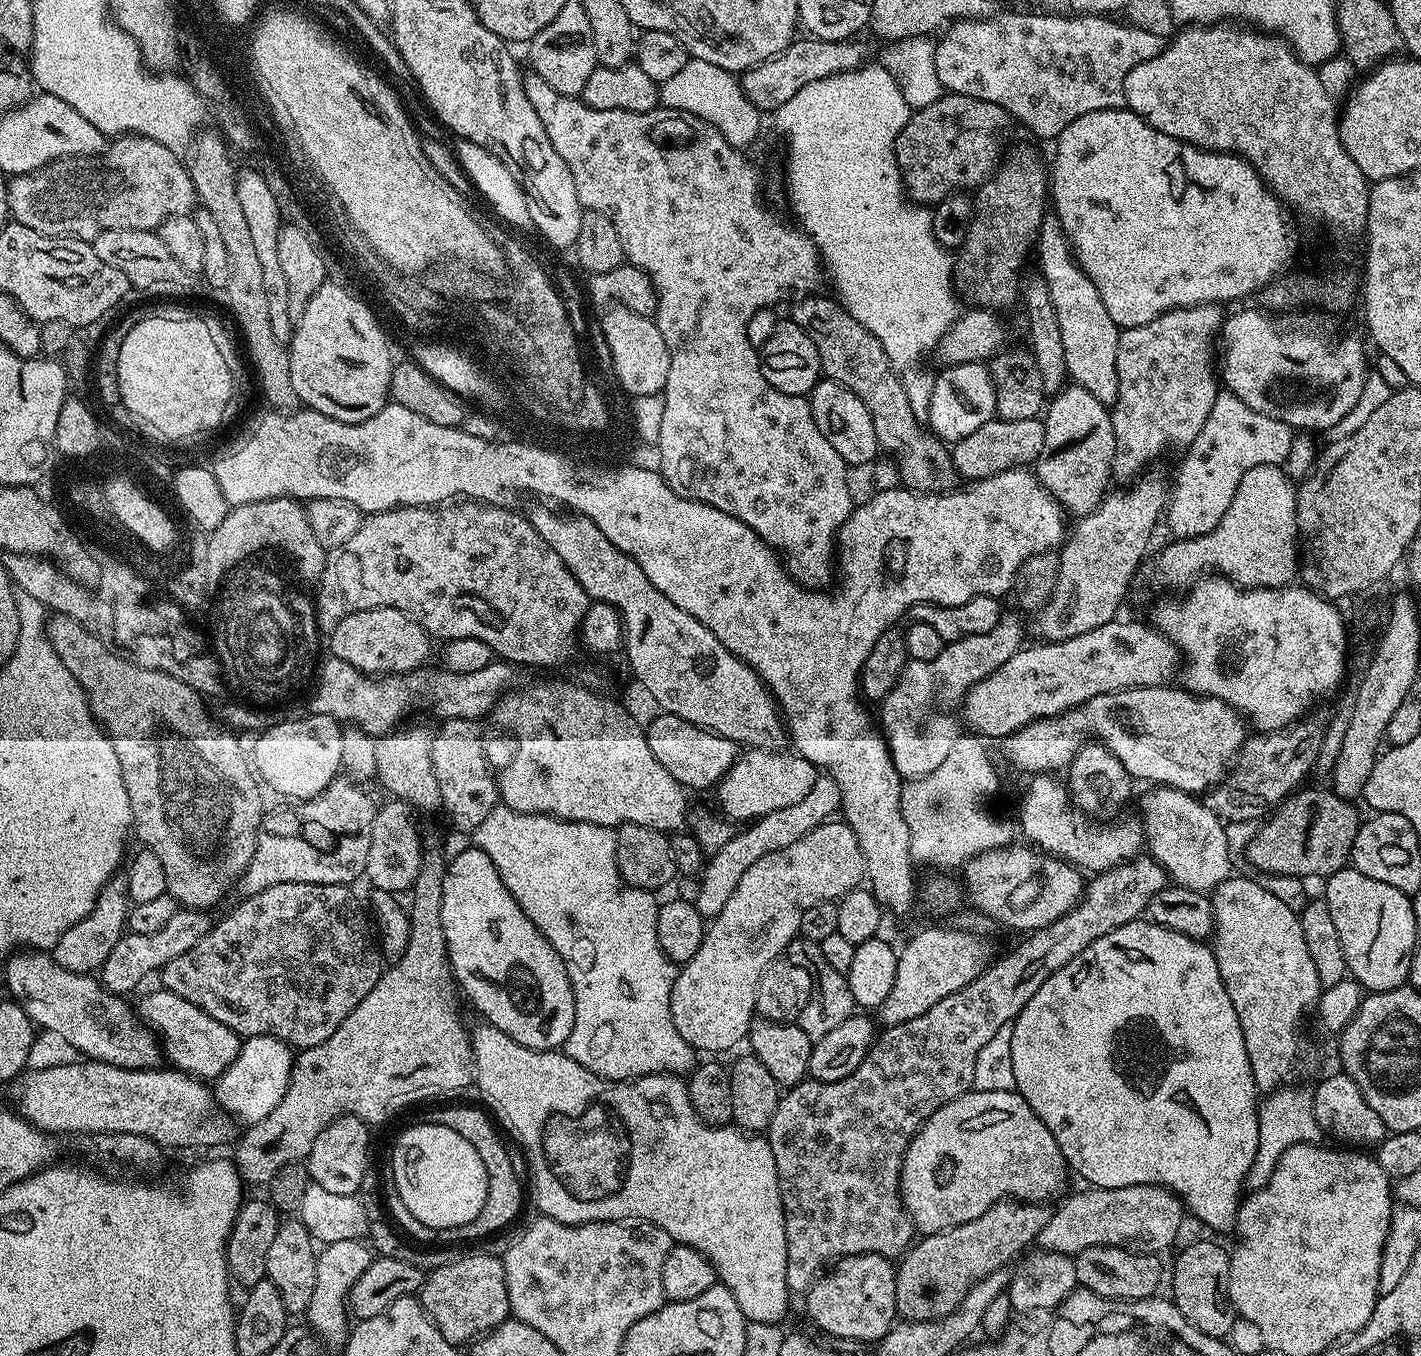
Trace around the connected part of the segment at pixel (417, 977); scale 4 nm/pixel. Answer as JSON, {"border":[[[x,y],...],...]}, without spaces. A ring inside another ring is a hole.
{"border":[[[425,831],[422,843],[421,868],[410,889],[412,908],[407,909],[410,927],[404,957],[385,967],[378,982],[374,982],[374,990],[370,990],[370,994],[366,994],[366,998],[362,998],[362,1002],[350,1010],[342,1026],[338,1026],[338,1030],[334,1030],[326,1042],[303,1049],[295,1057],[292,1080],[286,1094],[282,1094],[282,1102],[278,1102],[278,1106],[274,1106],[274,1110],[270,1110],[262,1122],[249,1127],[248,1133],[241,1138],[236,1148],[234,1163],[245,1185],[267,1186],[278,1170],[288,1163],[307,1161],[314,1146],[314,1138],[318,1138],[318,1134],[322,1134],[322,1130],[326,1130],[326,1126],[340,1116],[356,1116],[365,1124],[375,1126],[383,1122],[384,1111],[391,1100],[400,1100],[403,1096],[412,1096],[427,1088],[433,1088],[436,1092],[456,1092],[459,1088],[473,1087],[472,1038],[469,1029],[464,1029],[456,1013],[456,1004],[452,1001],[453,975],[447,961],[448,947],[442,930],[442,886],[446,855],[439,838],[432,833]]]}

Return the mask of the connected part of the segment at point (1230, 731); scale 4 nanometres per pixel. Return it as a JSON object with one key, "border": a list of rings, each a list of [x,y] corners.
{"border":[[[1157,686],[1155,688],[1123,688],[1117,692],[1107,692],[1106,694],[1098,694],[1094,698],[1090,698],[1085,704],[1080,704],[1076,708],[1070,708],[1063,712],[1060,716],[1047,716],[1041,720],[1035,720],[1026,725],[1025,728],[1019,728],[1016,732],[1009,733],[1008,736],[1003,737],[1002,744],[1004,744],[1004,756],[1016,768],[1021,768],[1027,774],[1056,774],[1067,769],[1068,765],[1072,763],[1072,759],[1078,754],[1079,750],[1089,738],[1095,737],[1101,744],[1105,744],[1113,754],[1118,758],[1118,762],[1122,762],[1122,766],[1126,766],[1126,770],[1132,775],[1133,781],[1140,782],[1140,780],[1148,781],[1154,786],[1163,786],[1166,788],[1177,788],[1189,794],[1204,794],[1209,788],[1215,788],[1221,780],[1224,779],[1229,768],[1232,767],[1236,755],[1239,754],[1240,748],[1243,747],[1246,739],[1246,720],[1241,713],[1232,708],[1226,702],[1222,702],[1213,696],[1197,696],[1196,693],[1185,690],[1183,687],[1168,688],[1172,686]]]}

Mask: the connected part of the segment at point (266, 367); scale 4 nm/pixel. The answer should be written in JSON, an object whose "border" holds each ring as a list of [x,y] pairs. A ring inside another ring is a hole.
{"border":[[[206,130],[195,139],[191,149],[192,161],[189,159],[186,164],[188,177],[192,180],[199,207],[205,208],[214,218],[222,234],[222,242],[226,245],[226,255],[230,257],[230,278],[226,278],[222,296],[228,299],[228,308],[244,335],[244,344],[248,347],[247,363],[250,368],[252,363],[260,379],[260,392],[269,409],[285,414],[295,412],[301,403],[294,390],[294,382],[290,382],[288,349],[282,342],[278,342],[278,338],[274,338],[274,330],[270,327],[270,302],[266,282],[262,278],[262,265],[258,263],[258,253],[254,250],[254,241],[251,240],[246,217],[242,214],[242,205],[238,202],[238,168],[232,165],[225,137],[217,135]]]}

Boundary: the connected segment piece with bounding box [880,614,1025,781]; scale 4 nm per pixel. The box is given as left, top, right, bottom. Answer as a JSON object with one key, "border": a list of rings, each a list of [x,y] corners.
{"border":[[[1004,614],[994,630],[945,643],[942,654],[930,662],[909,660],[892,693],[884,697],[884,709],[880,712],[881,722],[888,727],[888,751],[901,778],[918,780],[946,762],[954,742],[962,735],[958,720],[956,725],[955,718],[948,713],[952,708],[952,696],[957,702],[963,701],[979,680],[997,672],[1013,654],[1021,651],[1023,640],[1023,622],[1016,616]]]}

